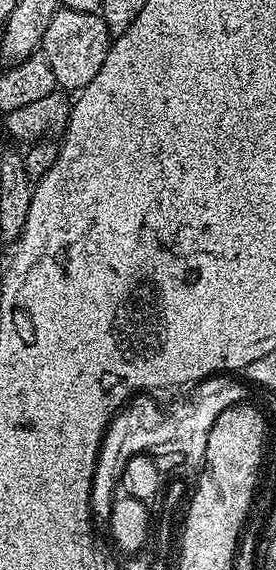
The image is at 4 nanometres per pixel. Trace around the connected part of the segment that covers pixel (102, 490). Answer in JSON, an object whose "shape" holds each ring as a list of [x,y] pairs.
{"shape":[[[148,394],[135,395],[124,405],[112,421],[106,426],[105,436],[102,438],[102,444],[98,449],[97,464],[93,472],[93,486],[90,489],[90,507],[93,517],[102,522],[109,521],[112,495],[110,492],[117,491],[124,468],[124,462],[128,456],[134,452],[150,446],[164,442],[168,436],[174,436],[180,430],[180,422],[168,422],[164,414],[160,412],[161,403]]]}

